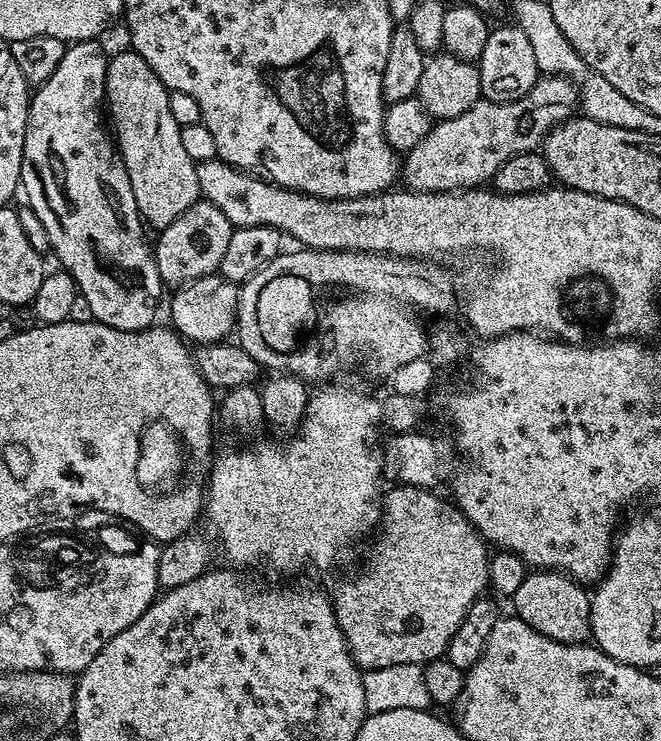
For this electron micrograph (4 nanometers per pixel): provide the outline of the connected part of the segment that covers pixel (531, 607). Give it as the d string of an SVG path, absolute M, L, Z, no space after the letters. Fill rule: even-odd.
M529 571L526 582L522 582L522 587L518 589L518 594L510 597L510 604L511 611L522 622L526 622L526 626L538 630L538 634L546 638L563 644L582 644L589 639L592 630L592 624L588 620L592 609L589 593L585 585L563 572Z

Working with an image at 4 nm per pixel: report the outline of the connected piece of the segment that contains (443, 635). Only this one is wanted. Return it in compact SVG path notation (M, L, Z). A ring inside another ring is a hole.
M400 484L383 493L382 500L386 505L386 518L381 519L378 531L375 533L376 541L372 544L372 549L368 552L368 561L364 564L364 569L357 576L352 576L349 580L344 580L336 588L336 596L331 597L332 608L336 612L336 621L342 630L344 639L348 642L348 649L354 658L354 662L361 670L371 667L381 668L382 666L402 666L403 664L419 664L421 666L430 663L432 660L439 660L447 653L450 646L450 638L454 638L454 630L462 626L470 606L475 600L481 599L485 595L488 583L488 562L490 559L490 548L483 536L476 531L474 525L460 513L455 503L443 500L440 496L435 496L435 491L426 488L415 488L409 484Z

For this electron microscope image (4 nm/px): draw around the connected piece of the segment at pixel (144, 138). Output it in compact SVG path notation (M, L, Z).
M134 50L120 52L108 61L104 94L106 97L106 112L112 115L112 124L116 127L114 143L119 151L120 160L124 164L126 174L130 178L130 190L134 190L134 202L140 211L140 219L149 229L159 230L170 226L178 214L186 214L190 206L201 199L196 173L197 161L186 154L182 147L180 124L174 122L174 114L170 114L170 89L150 70L150 66Z

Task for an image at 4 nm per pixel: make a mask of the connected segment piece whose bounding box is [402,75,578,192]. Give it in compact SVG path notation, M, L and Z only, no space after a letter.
M541 75L536 85L514 102L495 104L481 98L477 104L470 106L470 110L466 110L466 114L433 123L430 134L426 134L426 138L422 138L422 142L418 142L418 146L414 146L403 157L402 180L405 180L408 183L405 185L414 192L450 192L487 185L498 166L502 166L502 162L523 152L537 151L543 145L544 137L556 125L572 119L577 112L576 86L564 76Z

